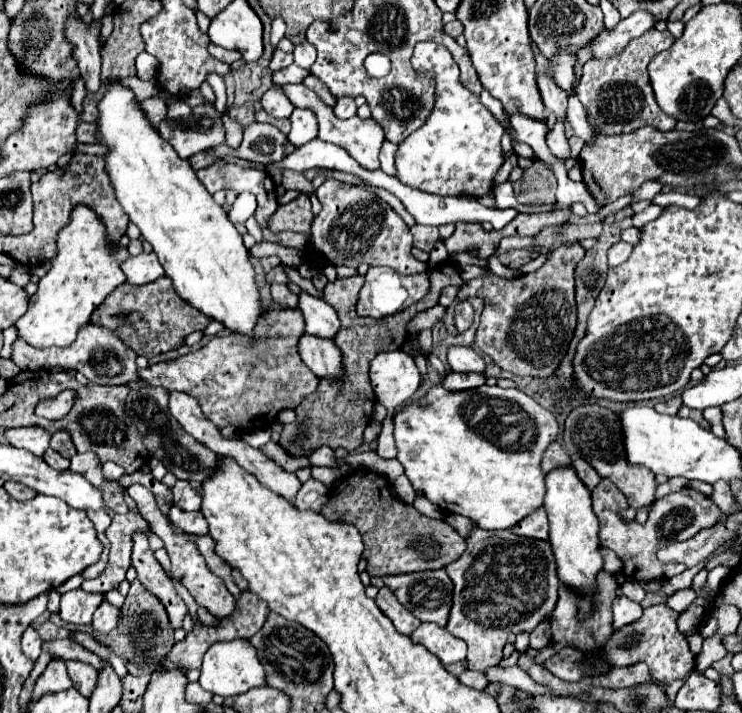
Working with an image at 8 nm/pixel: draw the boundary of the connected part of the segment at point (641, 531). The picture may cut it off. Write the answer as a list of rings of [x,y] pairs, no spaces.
[[[602,479],[600,485],[596,485],[596,489],[592,491],[592,509],[596,513],[596,517],[600,519],[600,543],[608,549],[612,549],[624,563],[624,577],[630,581],[650,581],[650,579],[670,579],[674,575],[680,575],[686,567],[684,565],[676,565],[676,563],[662,563],[658,561],[656,553],[660,549],[662,543],[670,541],[686,541],[690,537],[694,537],[698,531],[706,529],[706,527],[714,527],[720,517],[722,511],[714,505],[714,501],[702,493],[698,493],[696,489],[682,489],[676,493],[668,493],[662,499],[656,501],[656,505],[652,507],[652,513],[648,517],[646,525],[640,525],[636,521],[632,523],[624,523],[618,513],[620,509],[626,509],[626,497],[620,493],[620,489],[608,481]]]

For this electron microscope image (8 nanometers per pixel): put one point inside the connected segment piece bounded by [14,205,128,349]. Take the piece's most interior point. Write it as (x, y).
(85, 271)

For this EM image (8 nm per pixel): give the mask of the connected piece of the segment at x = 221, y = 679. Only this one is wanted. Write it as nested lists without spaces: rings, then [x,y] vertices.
[[[224,641],[224,643],[214,643],[206,655],[204,655],[204,663],[202,663],[202,675],[200,675],[200,685],[210,691],[212,695],[222,695],[222,697],[230,697],[230,695],[240,695],[250,691],[252,687],[260,687],[266,685],[264,681],[264,669],[256,657],[256,649],[244,641]]]

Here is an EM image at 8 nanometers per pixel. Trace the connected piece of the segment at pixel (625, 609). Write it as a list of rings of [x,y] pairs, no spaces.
[[[618,595],[612,603],[612,613],[614,613],[612,627],[622,629],[624,625],[630,625],[642,617],[642,607],[638,603],[626,599],[624,595]]]

